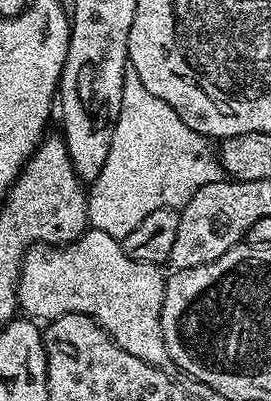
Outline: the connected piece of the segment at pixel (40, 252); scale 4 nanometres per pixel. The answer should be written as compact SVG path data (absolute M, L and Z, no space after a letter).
M88 228L86 233L80 235L76 241L71 242L69 245L56 247L54 245L37 244L28 249L27 254L23 256L23 266L19 272L19 309L22 310L22 312L27 312L24 314L26 314L28 318L40 319L39 317L44 317L44 322L47 323L56 321L59 317L64 317L70 313L91 317L121 348L125 351L129 351L129 355L137 355L137 359L141 359L145 363L163 367L166 366L169 361L169 346L163 338L163 300L165 299L167 282L165 280L165 273L162 273L161 270L162 268L160 268L159 265L145 263L144 261L138 261L130 257L126 251L124 251L120 238L114 237L113 235L105 235L105 231L97 231L96 229Z

